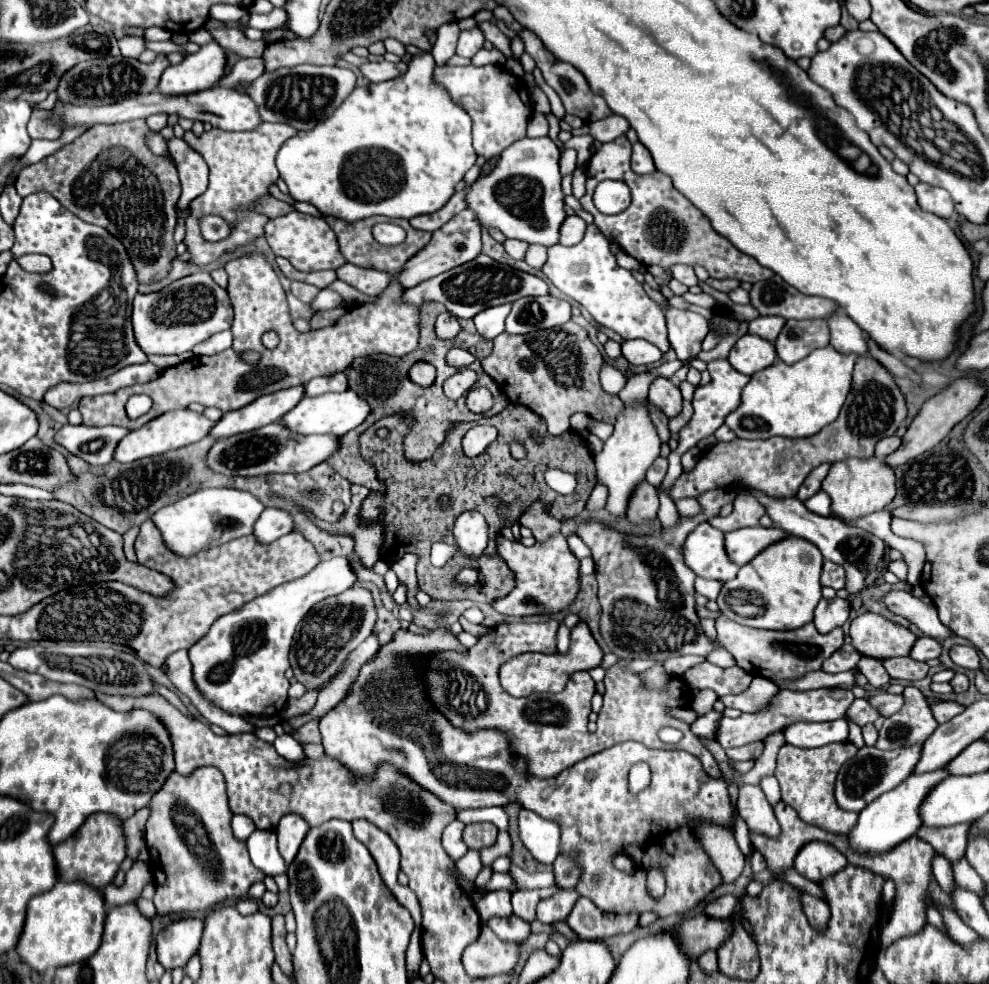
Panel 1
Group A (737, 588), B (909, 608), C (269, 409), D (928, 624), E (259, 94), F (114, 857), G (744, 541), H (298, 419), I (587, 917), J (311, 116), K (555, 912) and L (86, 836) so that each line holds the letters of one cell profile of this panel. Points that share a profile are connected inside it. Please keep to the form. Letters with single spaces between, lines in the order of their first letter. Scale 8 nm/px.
A
B D
C
E J
F L
G
H
I
K

